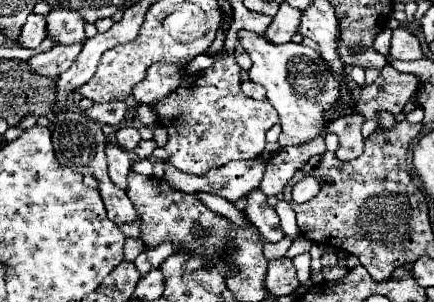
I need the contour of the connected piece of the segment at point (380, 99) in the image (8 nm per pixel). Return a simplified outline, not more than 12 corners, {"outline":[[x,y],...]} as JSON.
{"outline":[[390,64],[364,86],[356,112],[362,136],[378,128],[376,112],[398,114],[418,90],[418,78]]}

